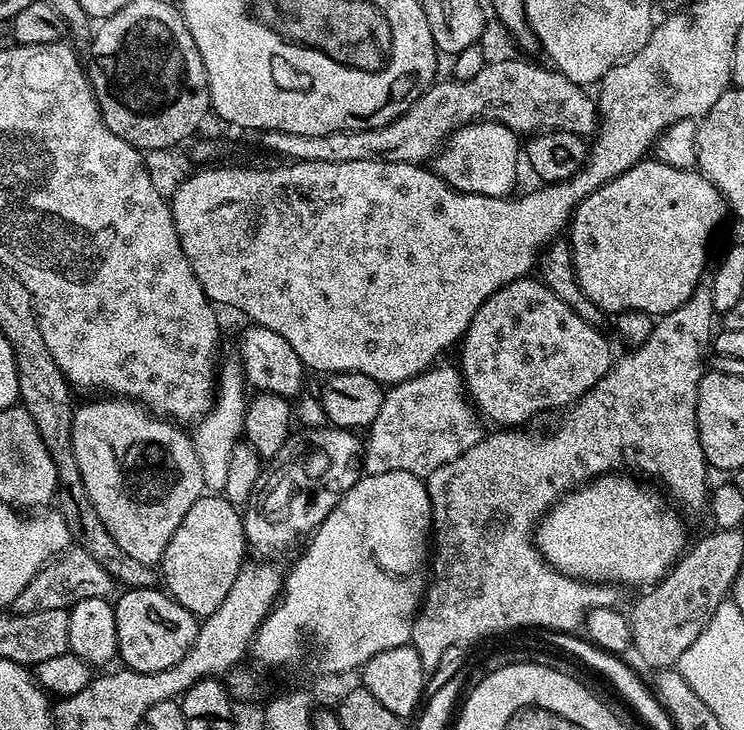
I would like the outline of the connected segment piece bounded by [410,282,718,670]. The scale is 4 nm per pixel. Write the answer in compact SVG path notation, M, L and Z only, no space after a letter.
M702 282L678 306L678 310L670 310L665 316L659 317L653 323L650 338L642 347L635 350L628 350L624 357L617 359L612 365L612 369L595 384L585 396L577 400L563 413L564 416L556 424L556 432L524 432L528 430L492 430L485 434L478 443L470 446L466 454L458 454L454 462L446 462L446 466L438 466L434 474L426 478L428 485L428 497L432 507L432 532L434 533L434 555L430 560L430 579L426 584L426 591L420 606L419 612L416 613L414 630L412 631L411 645L414 650L418 650L418 658L422 658L422 666L425 670L433 670L439 666L442 660L442 654L450 646L471 646L475 640L480 640L483 636L492 636L495 632L508 632L511 628L538 628L537 630L551 630L554 632L575 633L579 624L580 627L587 621L588 614L596 608L611 608L617 603L617 589L611 583L596 583L586 580L576 580L573 576L567 576L558 571L557 568L551 568L544 560L538 549L536 549L536 526L544 517L546 512L552 509L560 497L565 496L573 488L586 484L590 480L595 480L597 476L606 476L615 473L625 464L633 473L645 472L648 476L653 476L656 480L664 483L663 491L667 493L681 509L689 508L690 511L696 512L705 507L710 495L710 483L708 484L708 475L710 469L706 458L702 454L702 442L698 442L698 422L696 421L696 407L698 406L698 386L700 380L704 377L706 365L704 365L704 355L710 352L710 345L714 340L714 327L712 328L712 319L717 319L718 313L714 306L712 297L712 285L708 282Z

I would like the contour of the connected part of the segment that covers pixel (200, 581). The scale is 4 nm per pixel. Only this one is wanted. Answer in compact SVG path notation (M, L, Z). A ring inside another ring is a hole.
M220 494L202 495L198 498L198 502L194 502L194 506L190 506L186 518L182 518L182 526L174 530L174 538L170 538L170 546L166 546L164 559L158 565L162 573L163 587L172 599L177 600L186 610L190 610L193 616L203 618L214 614L214 610L222 606L226 594L230 594L230 586L234 586L234 578L238 578L241 568L246 563L244 552L246 553L244 518L238 511L237 505Z

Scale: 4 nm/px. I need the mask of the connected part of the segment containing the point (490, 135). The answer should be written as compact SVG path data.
M492 120L464 124L444 141L434 157L434 171L451 188L483 196L508 196L516 184L516 171L522 168L522 144L517 133Z

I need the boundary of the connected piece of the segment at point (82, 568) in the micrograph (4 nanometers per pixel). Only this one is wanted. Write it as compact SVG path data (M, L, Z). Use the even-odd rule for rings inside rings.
M75 546L69 547L63 554L55 557L51 562L44 565L30 582L26 582L26 590L14 598L10 608L15 615L30 614L38 610L67 610L73 604L82 602L82 598L98 598L99 596L108 598L113 595L114 581L86 550Z

